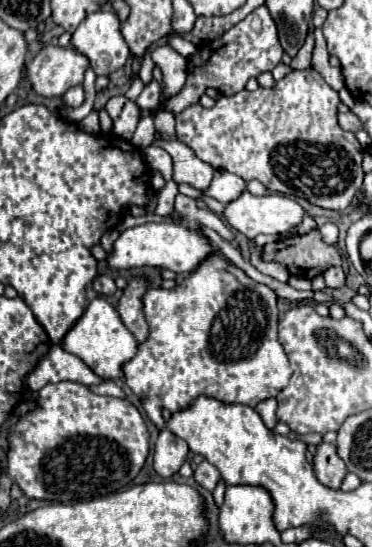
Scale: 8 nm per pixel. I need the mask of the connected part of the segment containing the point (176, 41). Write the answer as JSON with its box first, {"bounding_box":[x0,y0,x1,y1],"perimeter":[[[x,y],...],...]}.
{"bounding_box":[170,36,196,60],"perimeter":[[[172,36],[172,38],[170,38],[170,46],[172,46],[180,56],[184,56],[186,60],[190,60],[190,58],[196,54],[196,46],[194,46],[192,42],[180,38],[180,36]]]}

